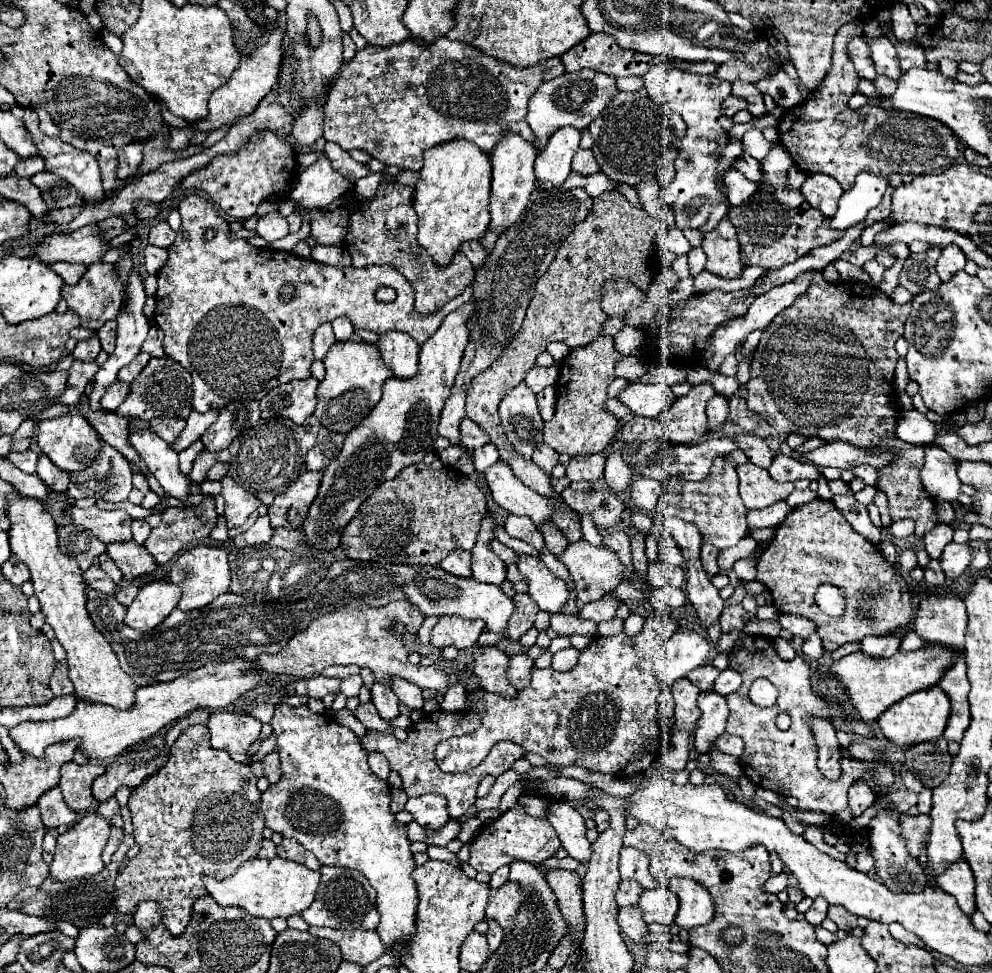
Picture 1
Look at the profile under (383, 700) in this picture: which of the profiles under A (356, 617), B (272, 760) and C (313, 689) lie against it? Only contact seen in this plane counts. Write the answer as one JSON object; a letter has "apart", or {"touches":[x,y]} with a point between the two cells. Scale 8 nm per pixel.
{"A":{"touches":[382,683]},"B":"apart","C":"apart"}

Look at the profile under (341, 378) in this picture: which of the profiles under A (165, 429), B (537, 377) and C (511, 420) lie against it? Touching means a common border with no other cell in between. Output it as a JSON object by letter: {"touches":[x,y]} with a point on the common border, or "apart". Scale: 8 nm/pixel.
{"A":"apart","B":"apart","C":"apart"}

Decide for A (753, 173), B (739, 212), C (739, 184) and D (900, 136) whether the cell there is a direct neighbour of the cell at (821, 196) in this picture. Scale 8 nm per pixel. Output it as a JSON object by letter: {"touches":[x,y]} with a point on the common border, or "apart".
{"A":"apart","B":{"touches":[812,205]},"C":"apart","D":{"touches":[829,175]}}

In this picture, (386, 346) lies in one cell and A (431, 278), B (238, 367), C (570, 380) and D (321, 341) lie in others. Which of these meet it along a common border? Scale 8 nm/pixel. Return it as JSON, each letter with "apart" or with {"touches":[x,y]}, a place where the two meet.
{"A":"apart","B":{"touches":[402,331]},"C":"apart","D":"apart"}

